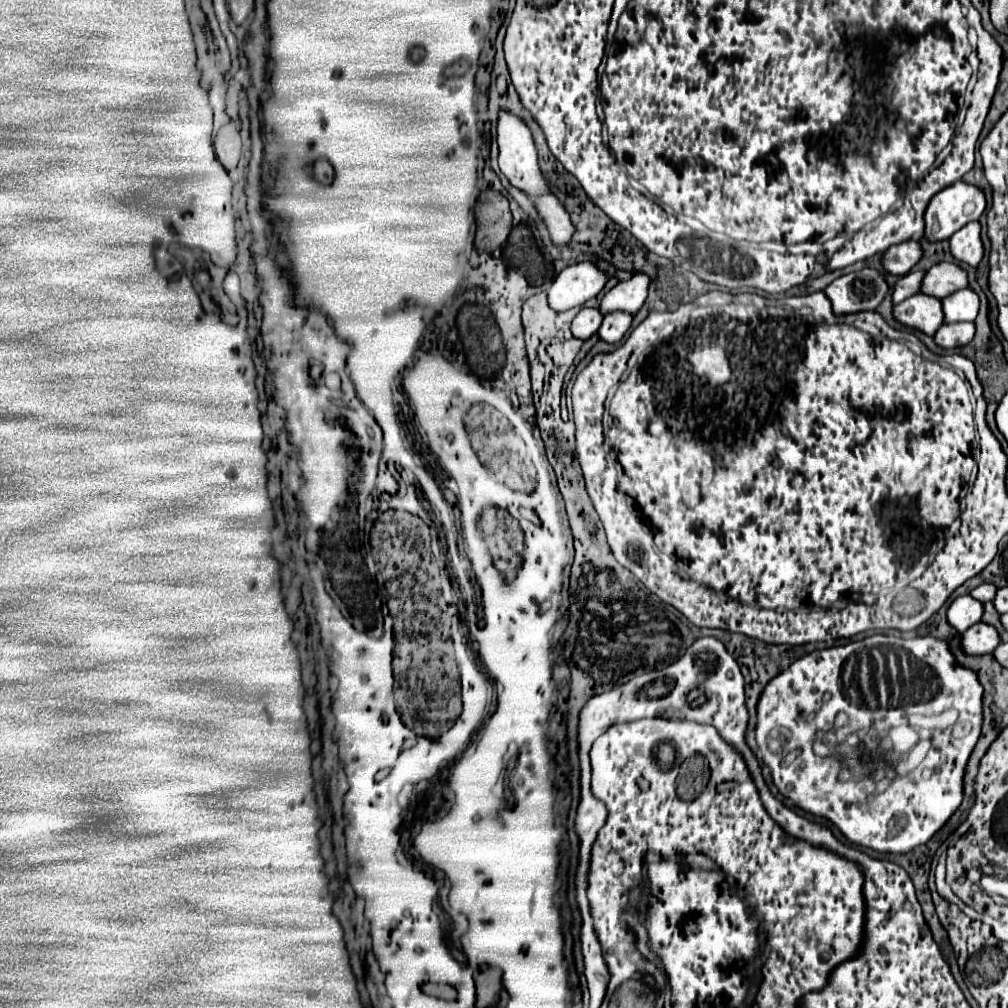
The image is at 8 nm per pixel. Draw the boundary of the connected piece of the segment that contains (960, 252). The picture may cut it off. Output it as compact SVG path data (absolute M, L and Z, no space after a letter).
M977 221L967 223L963 229L951 235L949 239L951 255L965 265L977 267L983 259L983 243L981 243L981 225Z

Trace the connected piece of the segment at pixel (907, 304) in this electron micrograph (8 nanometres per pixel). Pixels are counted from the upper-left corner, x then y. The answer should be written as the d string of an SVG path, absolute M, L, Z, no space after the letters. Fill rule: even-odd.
M921 293L895 305L893 317L901 325L923 331L925 335L935 335L935 331L943 325L941 301L929 295L921 295Z

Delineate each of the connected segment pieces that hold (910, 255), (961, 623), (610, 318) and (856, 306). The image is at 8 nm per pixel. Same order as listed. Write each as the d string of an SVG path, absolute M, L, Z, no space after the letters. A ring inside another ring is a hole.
M905 241L905 243L897 243L889 249L885 249L881 255L881 265L883 265L885 273L905 275L921 259L921 255L923 253L921 253L921 247L917 241Z
M961 595L961 597L953 599L953 603L947 609L947 621L959 633L963 633L967 627L979 623L981 615L983 615L983 603L975 601L969 595Z
M611 313L603 319L597 335L601 341L605 343L619 343L623 339L623 335L627 333L629 325L631 325L631 315L629 313Z
M865 267L857 273L849 273L835 279L825 289L825 295L831 301L833 315L849 315L877 309L887 291L889 287L883 275L875 269Z

